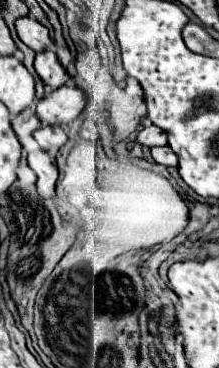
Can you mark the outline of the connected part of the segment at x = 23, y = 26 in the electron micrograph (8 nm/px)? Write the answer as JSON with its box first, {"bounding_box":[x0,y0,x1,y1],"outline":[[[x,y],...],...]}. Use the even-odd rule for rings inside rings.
{"bounding_box":[16,18,52,52],"outline":[[[18,18],[16,20],[16,32],[18,32],[18,38],[28,46],[32,48],[34,52],[44,52],[50,48],[52,40],[48,36],[48,28],[42,26],[38,20],[34,18]]]}

